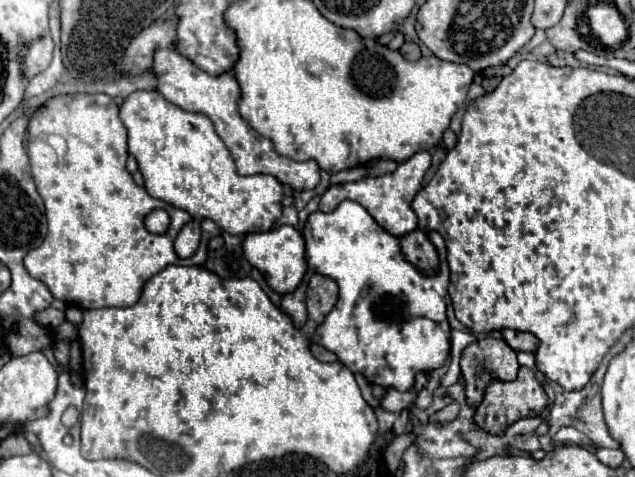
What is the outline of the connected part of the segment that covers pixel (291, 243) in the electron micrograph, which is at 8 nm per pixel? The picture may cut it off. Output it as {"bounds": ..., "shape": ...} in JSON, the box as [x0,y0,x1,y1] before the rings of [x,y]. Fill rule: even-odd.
{"bounds":[243,225,307,293],"shape":[[[281,225],[271,231],[259,231],[259,233],[249,233],[243,241],[243,253],[245,259],[257,267],[267,285],[277,291],[277,293],[291,293],[295,287],[301,283],[305,271],[307,271],[307,261],[305,261],[305,239],[303,235],[291,227],[291,225]]]}

